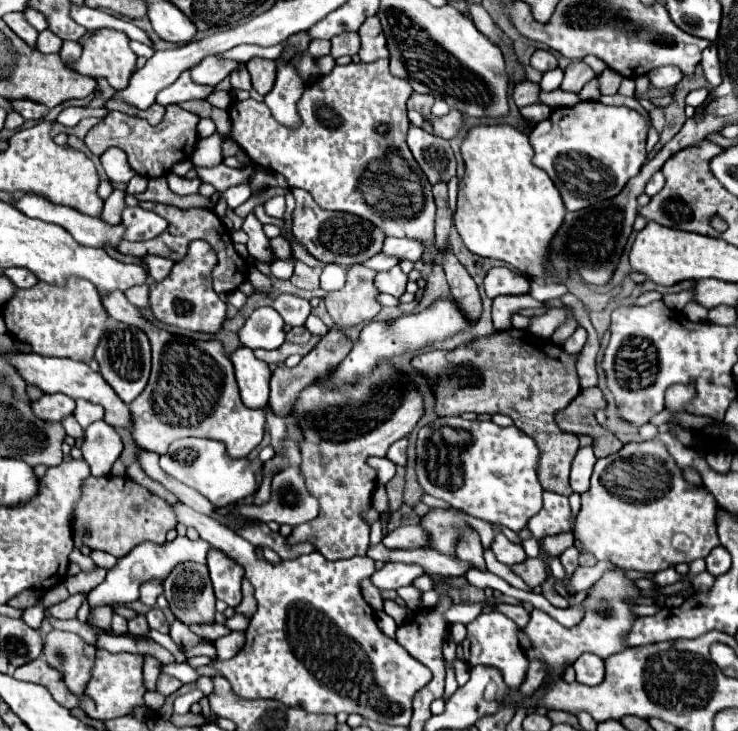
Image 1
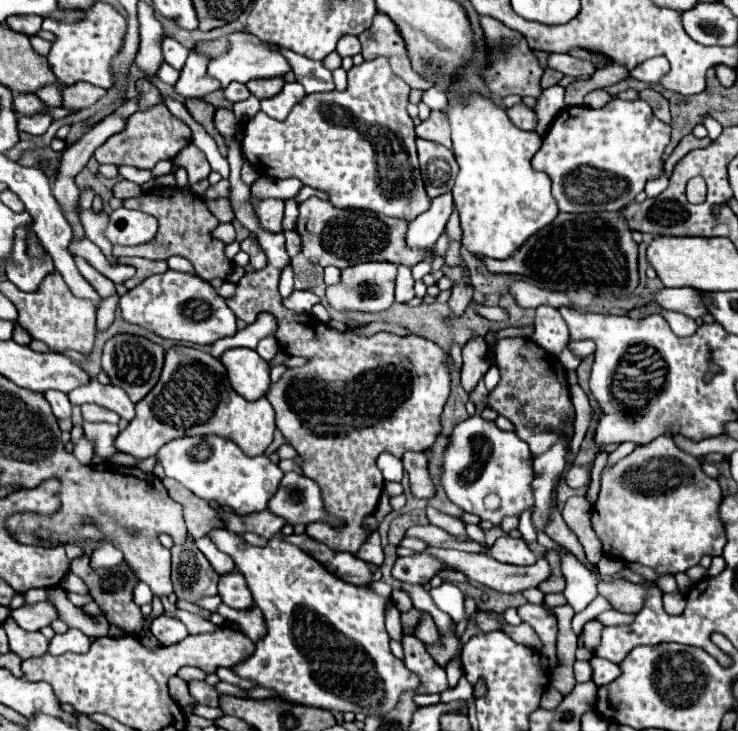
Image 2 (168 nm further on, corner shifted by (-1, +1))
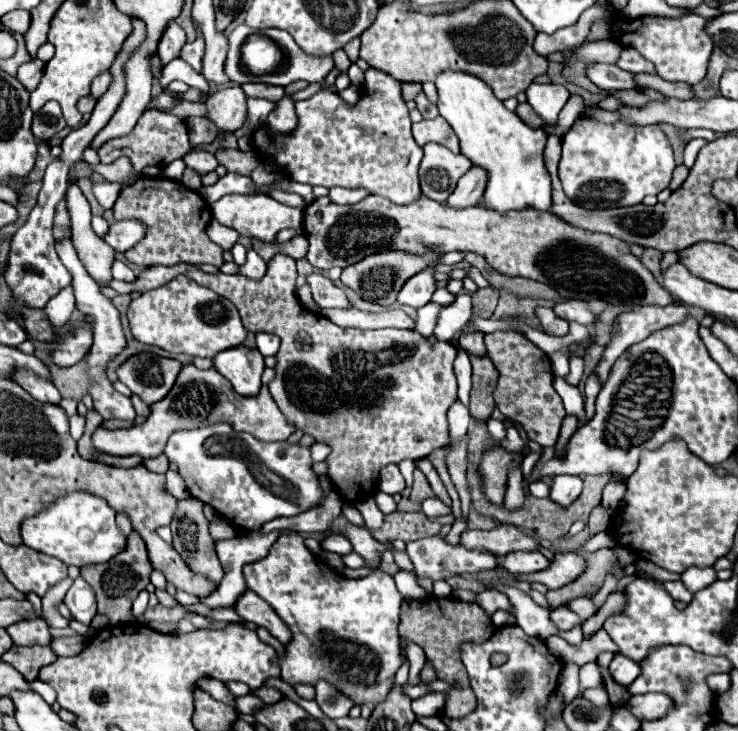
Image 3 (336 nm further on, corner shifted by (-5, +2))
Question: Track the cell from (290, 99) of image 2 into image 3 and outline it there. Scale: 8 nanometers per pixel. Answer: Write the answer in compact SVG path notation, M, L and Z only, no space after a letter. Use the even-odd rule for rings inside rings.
M284 96L280 102L276 102L276 108L268 116L268 126L276 132L292 132L296 128L296 112L294 112L294 100L290 96Z

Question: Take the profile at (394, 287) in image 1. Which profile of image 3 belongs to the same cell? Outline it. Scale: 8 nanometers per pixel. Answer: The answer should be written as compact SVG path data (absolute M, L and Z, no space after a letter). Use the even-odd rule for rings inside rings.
M426 268L422 272L418 272L416 276L412 276L400 290L398 294L398 302L406 304L406 306L414 306L420 308L424 304L430 302L432 292L436 290L436 280L432 278L434 270Z

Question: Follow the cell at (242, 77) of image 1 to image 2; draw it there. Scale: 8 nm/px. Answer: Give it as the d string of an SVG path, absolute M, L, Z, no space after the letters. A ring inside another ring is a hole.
M230 83L228 87L224 87L224 97L230 101L230 103L236 103L236 101L244 101L250 97L250 91L246 89L246 85L242 83Z

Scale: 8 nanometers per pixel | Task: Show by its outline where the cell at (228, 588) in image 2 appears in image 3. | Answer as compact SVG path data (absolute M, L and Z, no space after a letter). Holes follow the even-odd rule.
M246 590L234 604L234 610L238 612L240 618L244 618L246 622L254 622L258 626L264 626L272 632L272 636L276 636L282 644L286 644L286 640L290 638L290 630L282 624L282 620L278 618L278 614L252 590Z

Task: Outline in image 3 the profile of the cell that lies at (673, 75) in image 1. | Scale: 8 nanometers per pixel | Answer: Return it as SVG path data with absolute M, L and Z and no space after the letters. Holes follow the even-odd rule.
M622 50L622 56L618 60L618 66L626 72L648 72L648 74L656 74L654 64L650 64L646 58L638 56L638 52L634 50Z

